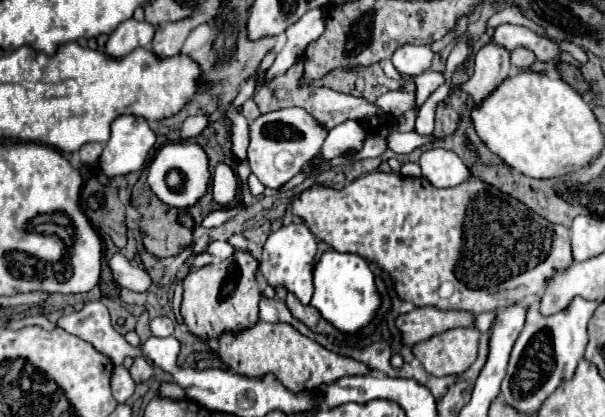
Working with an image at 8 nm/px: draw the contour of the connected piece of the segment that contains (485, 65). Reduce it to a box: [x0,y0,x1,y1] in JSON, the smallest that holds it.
[466,43,510,107]

